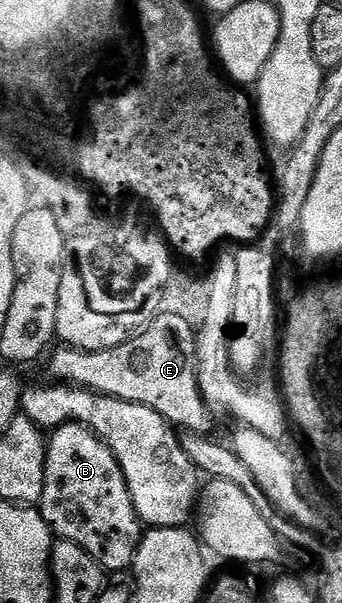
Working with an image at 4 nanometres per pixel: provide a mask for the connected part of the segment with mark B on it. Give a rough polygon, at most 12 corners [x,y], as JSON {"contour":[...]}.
{"contour":[[85,425],[49,433],[40,511],[107,573],[144,523],[113,450]]}

